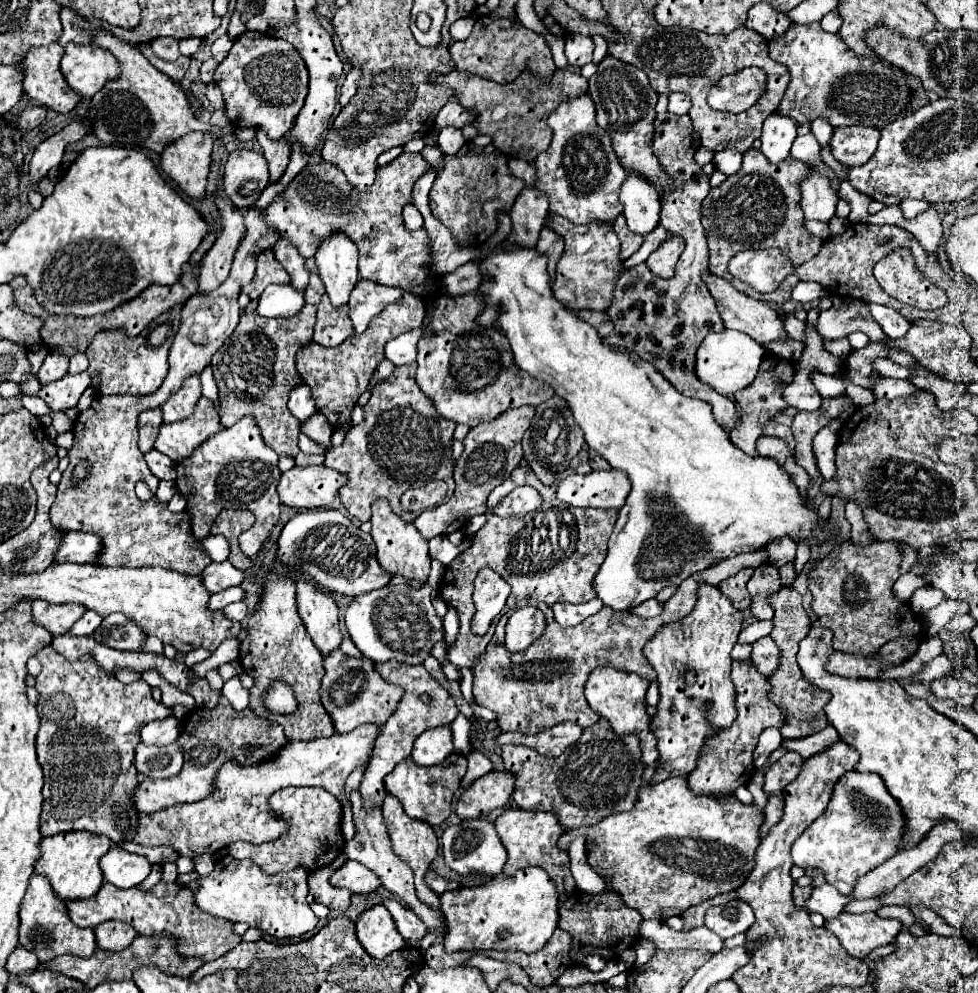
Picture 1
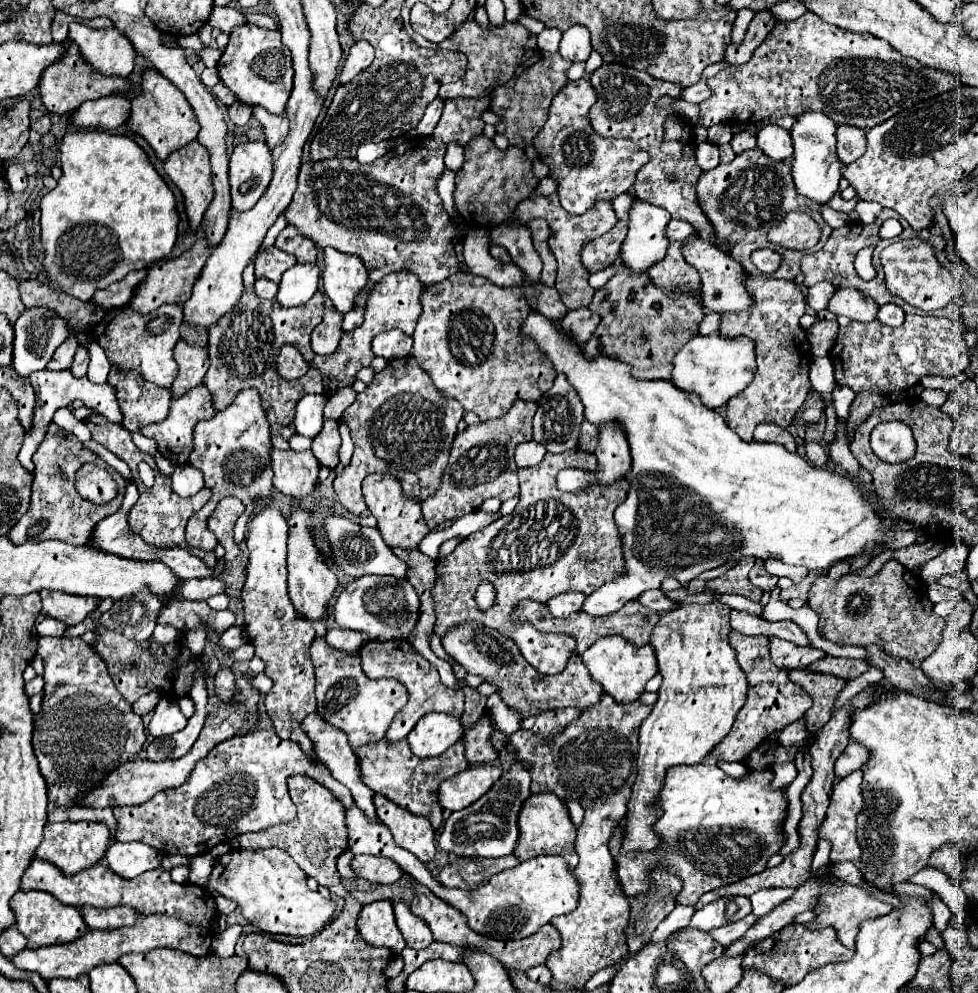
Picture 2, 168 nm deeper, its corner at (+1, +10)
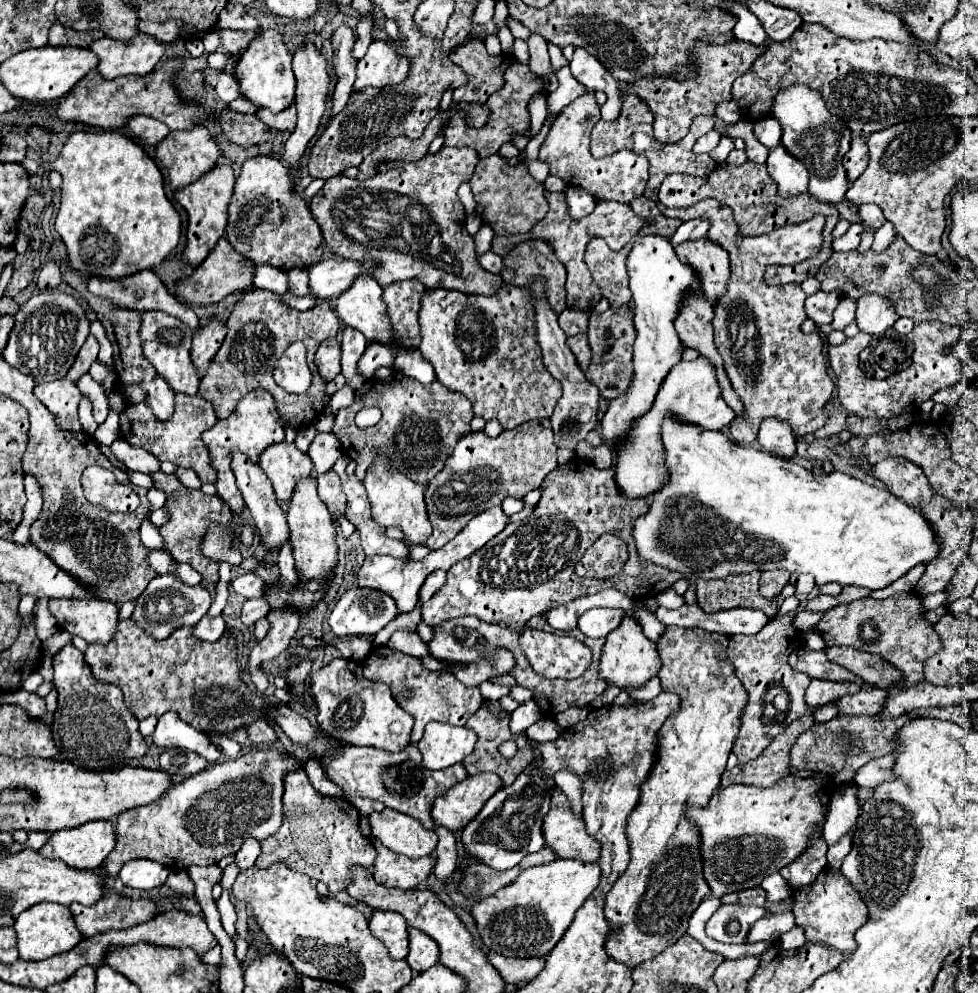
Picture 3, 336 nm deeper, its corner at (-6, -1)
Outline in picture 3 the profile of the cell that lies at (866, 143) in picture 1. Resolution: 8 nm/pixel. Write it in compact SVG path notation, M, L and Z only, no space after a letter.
M854 138L850 142L850 150L844 156L844 168L848 172L848 182L854 182L868 166L868 144L862 138Z

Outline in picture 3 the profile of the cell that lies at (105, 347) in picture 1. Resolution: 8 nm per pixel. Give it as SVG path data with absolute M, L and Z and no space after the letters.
M146 312L142 314L142 324L140 324L140 344L142 344L142 352L144 358L148 358L148 362L156 368L156 372L168 382L168 386L174 392L182 392L182 394L196 394L198 392L198 384L200 378L192 366L190 360L190 342L192 342L194 332L178 318L166 314L166 312Z

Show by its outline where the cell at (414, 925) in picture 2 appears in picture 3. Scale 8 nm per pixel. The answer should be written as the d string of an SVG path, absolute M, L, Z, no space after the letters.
M408 928L408 934L410 934L410 954L406 956L406 962L410 964L410 968L414 972L424 972L432 968L440 956L436 940L428 938L428 934L416 928Z

